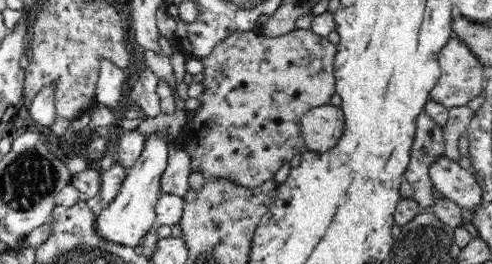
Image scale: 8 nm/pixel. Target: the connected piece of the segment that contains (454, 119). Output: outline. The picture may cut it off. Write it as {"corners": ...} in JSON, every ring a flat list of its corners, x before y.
{"corners":[[468,105,448,108,448,121,443,127,445,157,450,161,454,161,454,163,460,162,459,139,465,134,472,117,474,117,474,113,475,111,470,109]]}

